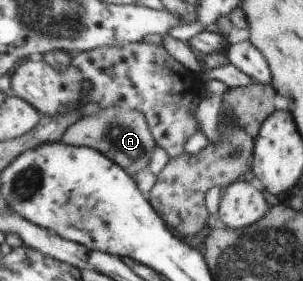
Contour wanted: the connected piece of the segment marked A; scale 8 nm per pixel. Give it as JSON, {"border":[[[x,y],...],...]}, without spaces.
{"border":[[[117,106],[99,109],[95,115],[81,117],[66,131],[62,142],[67,145],[89,146],[100,150],[133,177],[149,167],[153,149],[157,146],[145,113],[137,109],[117,109]]]}

